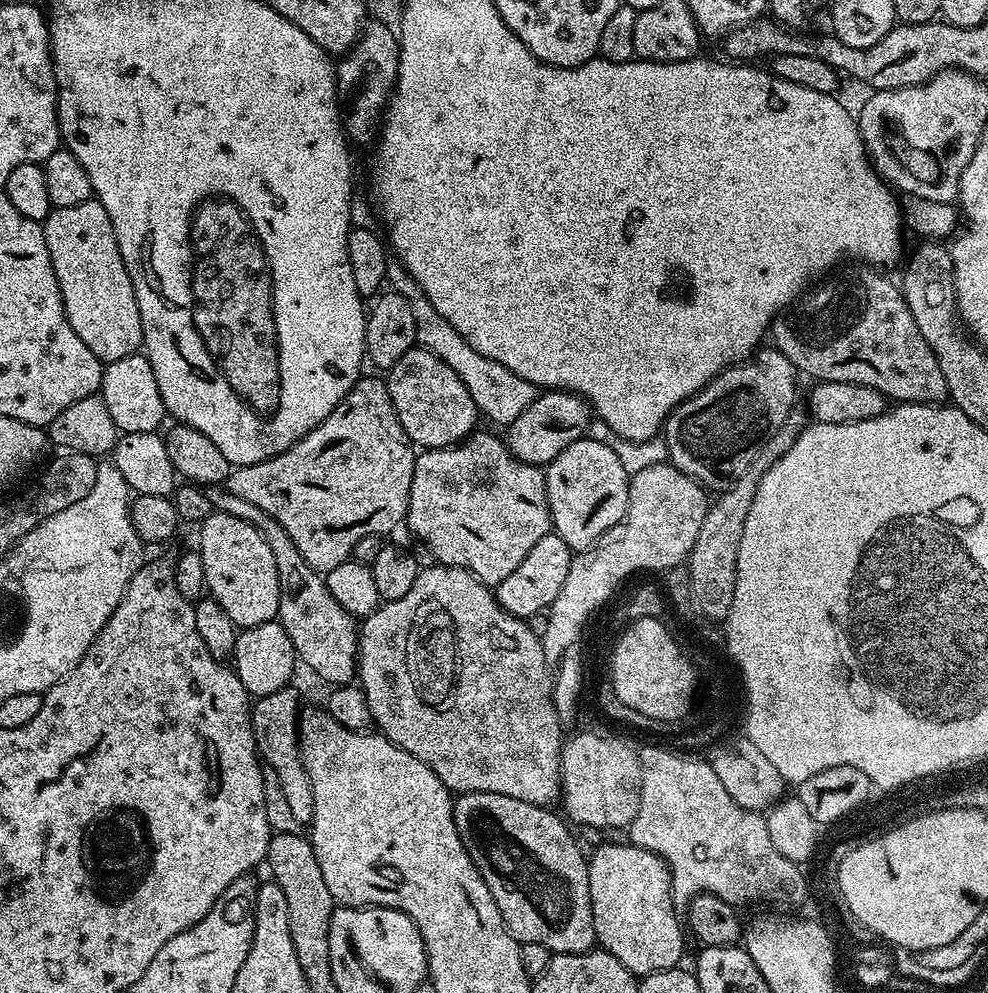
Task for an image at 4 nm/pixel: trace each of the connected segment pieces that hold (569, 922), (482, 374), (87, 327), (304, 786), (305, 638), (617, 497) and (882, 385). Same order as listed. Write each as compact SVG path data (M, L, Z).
M485 792L457 795L452 806L458 834L474 866L478 866L486 886L490 886L490 894L494 894L494 902L506 922L508 933L521 945L538 942L538 946L546 946L553 954L582 954L597 947L594 918L590 910L586 852L572 837L573 829L552 811L551 807L542 804L518 802L518 798L506 798L506 794Z
M408 273L401 275L398 290L404 298L411 304L414 315L416 343L421 348L430 350L436 357L446 362L469 390L470 396L474 399L477 411L484 417L488 416L494 423L500 424L502 428L522 414L530 406L530 402L536 399L538 390L532 383L526 382L513 371L510 371L501 363L494 362L493 359L486 358L478 353L458 332L450 322L438 310L432 306L430 300L426 298L425 292L418 286L413 276Z
M93 198L82 202L82 206L53 208L42 223L46 250L50 250L50 262L60 283L64 313L74 326L74 334L104 364L137 355L144 342L142 318L132 279L114 238L114 226L110 226L110 214Z
M295 687L274 690L274 694L259 697L251 705L252 733L256 739L257 753L265 765L274 768L279 785L290 806L291 813L301 826L311 825L314 818L314 790L300 757L300 713L302 703Z
M207 485L204 488L206 498L215 511L230 514L232 517L248 521L266 539L279 578L279 614L277 619L290 637L297 659L304 663L328 686L353 683L358 676L358 653L360 650L360 633L357 617L351 616L342 606L334 601L326 587L323 575L309 565L298 548L290 540L282 526L274 518L251 505L244 498L230 491L225 485Z
M587 438L575 440L566 450L557 454L546 465L546 494L552 515L552 526L556 535L562 538L573 550L591 548L606 530L610 530L623 518L628 509L628 482L630 474L622 470L622 462L618 462L618 454L610 450L610 446Z
M848 267L852 268L846 269L841 276L836 276L833 280L828 280L829 278L821 279L811 291L801 296L797 303L791 305L791 307L789 307L783 314L777 315L776 319L772 322L772 327L770 329L770 340L772 336L771 343L786 358L790 358L790 362L795 366L797 373L804 375L805 372L806 375L813 376L811 378L813 381L833 380L834 382L850 382L851 384L870 386L874 390L881 392L889 401L899 402L901 404L945 403L945 401L948 400L948 391L946 390L946 378L942 374L942 366L938 366L938 358L934 354L934 350L930 350L926 338L922 338L922 334L914 322L914 314L910 314L908 304L904 301L903 291L901 291L897 285L895 288L895 286L880 273L883 271L877 270L875 267Z

